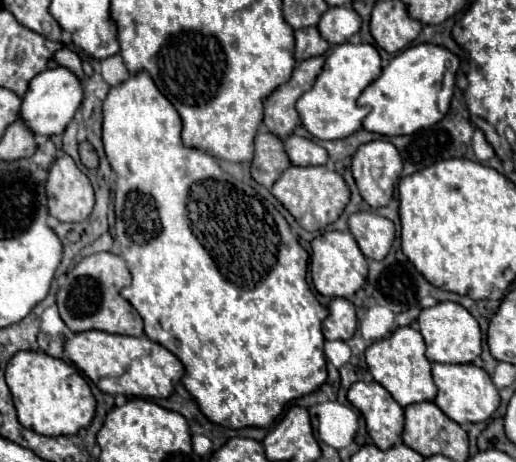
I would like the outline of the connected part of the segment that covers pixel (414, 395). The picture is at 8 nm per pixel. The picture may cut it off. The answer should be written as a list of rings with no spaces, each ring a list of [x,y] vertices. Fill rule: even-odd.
[[[399,326],[389,338],[373,342],[365,350],[365,360],[375,382],[379,382],[401,406],[433,400],[437,396],[437,386],[431,378],[431,362],[425,358],[425,342],[417,330]]]

